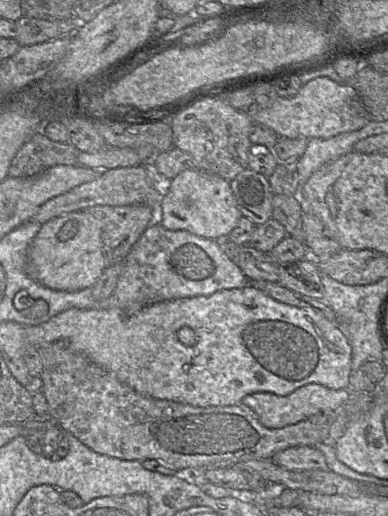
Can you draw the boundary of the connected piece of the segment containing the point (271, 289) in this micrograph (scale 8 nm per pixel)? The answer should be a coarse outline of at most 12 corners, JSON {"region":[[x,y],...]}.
{"region":[[249,280],[248,285],[278,302],[321,312],[334,323],[334,312],[277,282]]}

